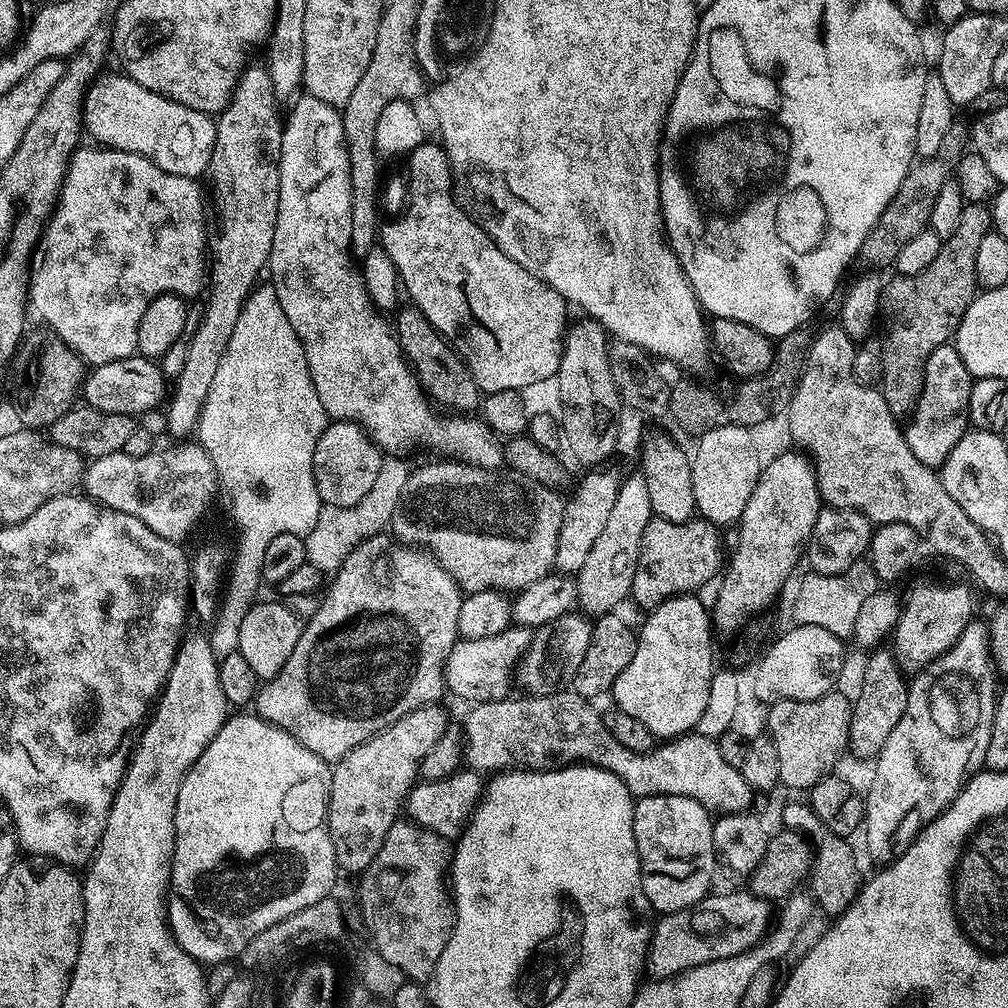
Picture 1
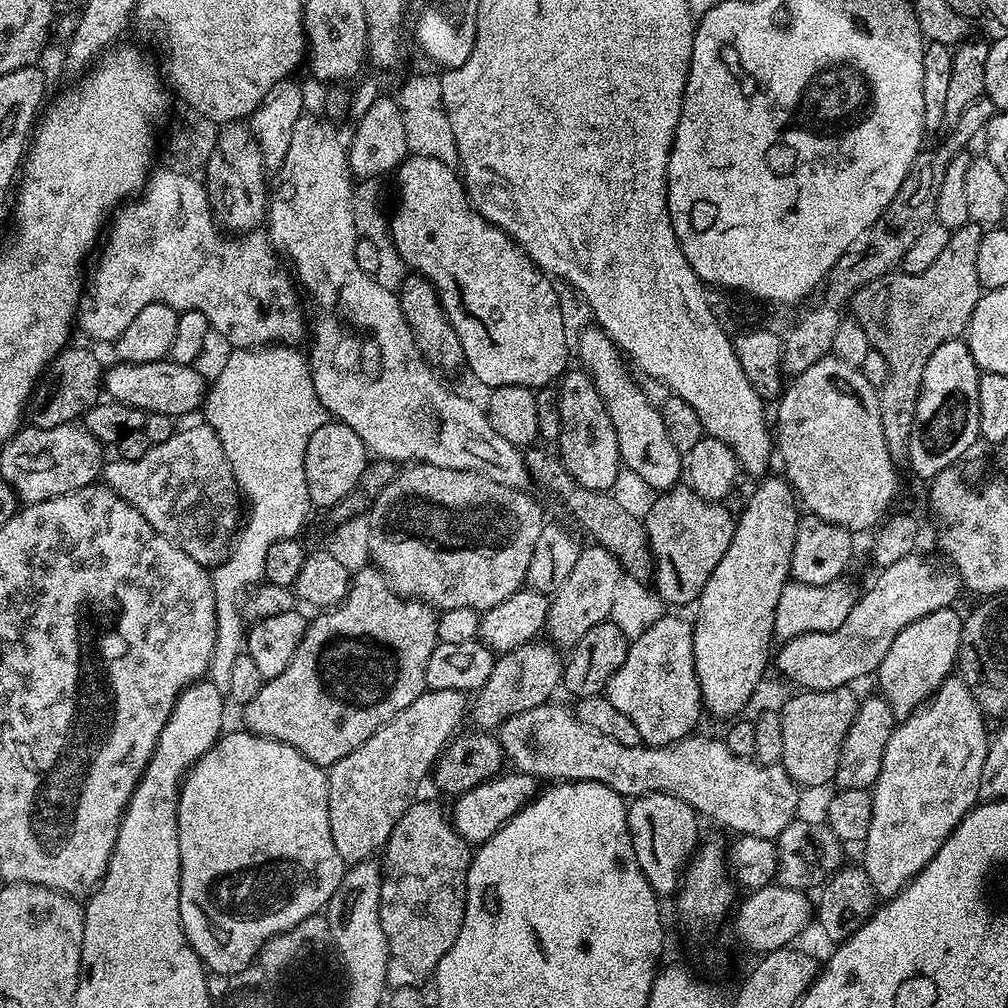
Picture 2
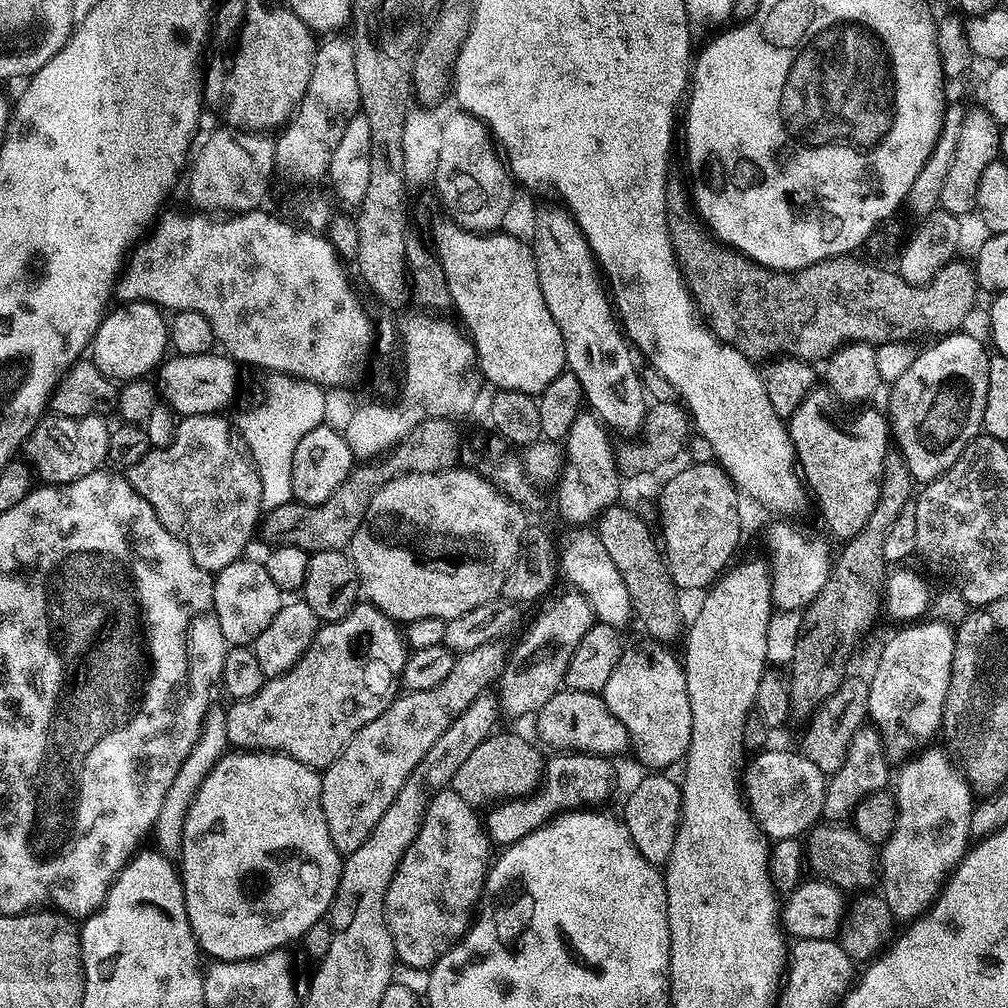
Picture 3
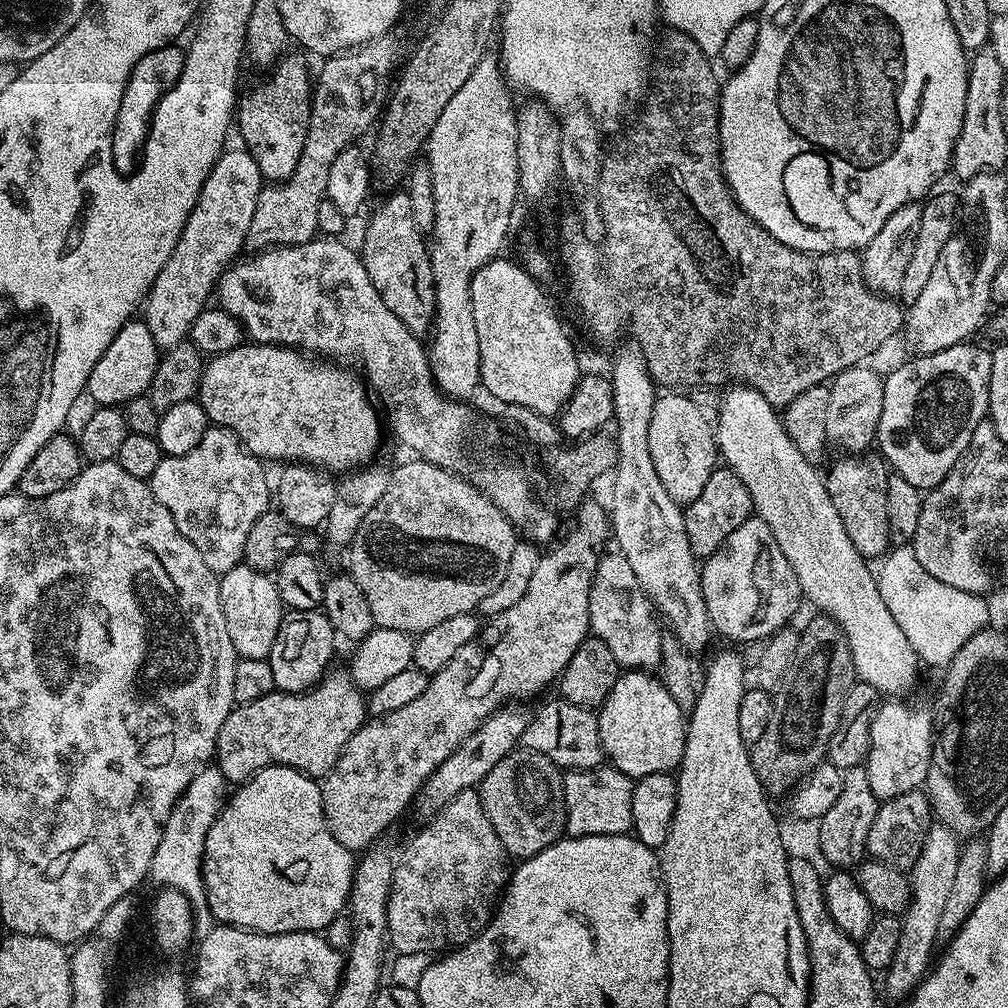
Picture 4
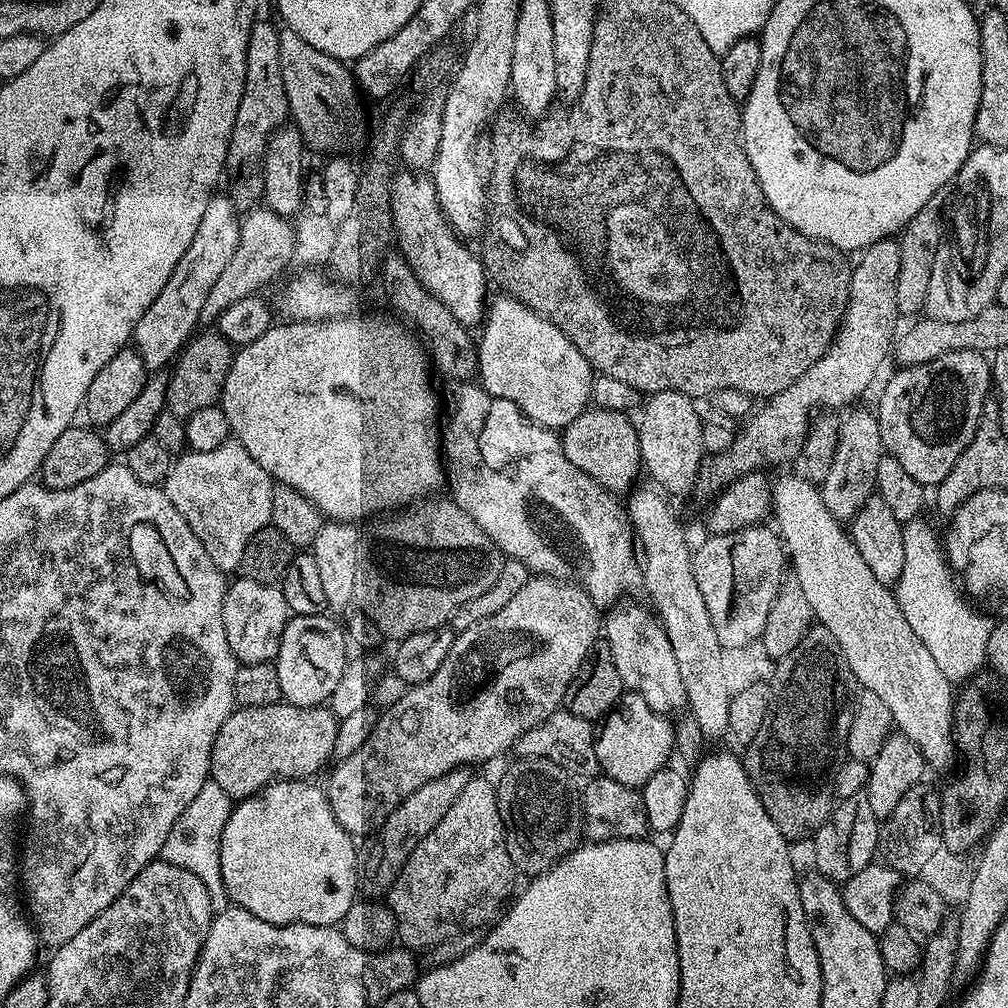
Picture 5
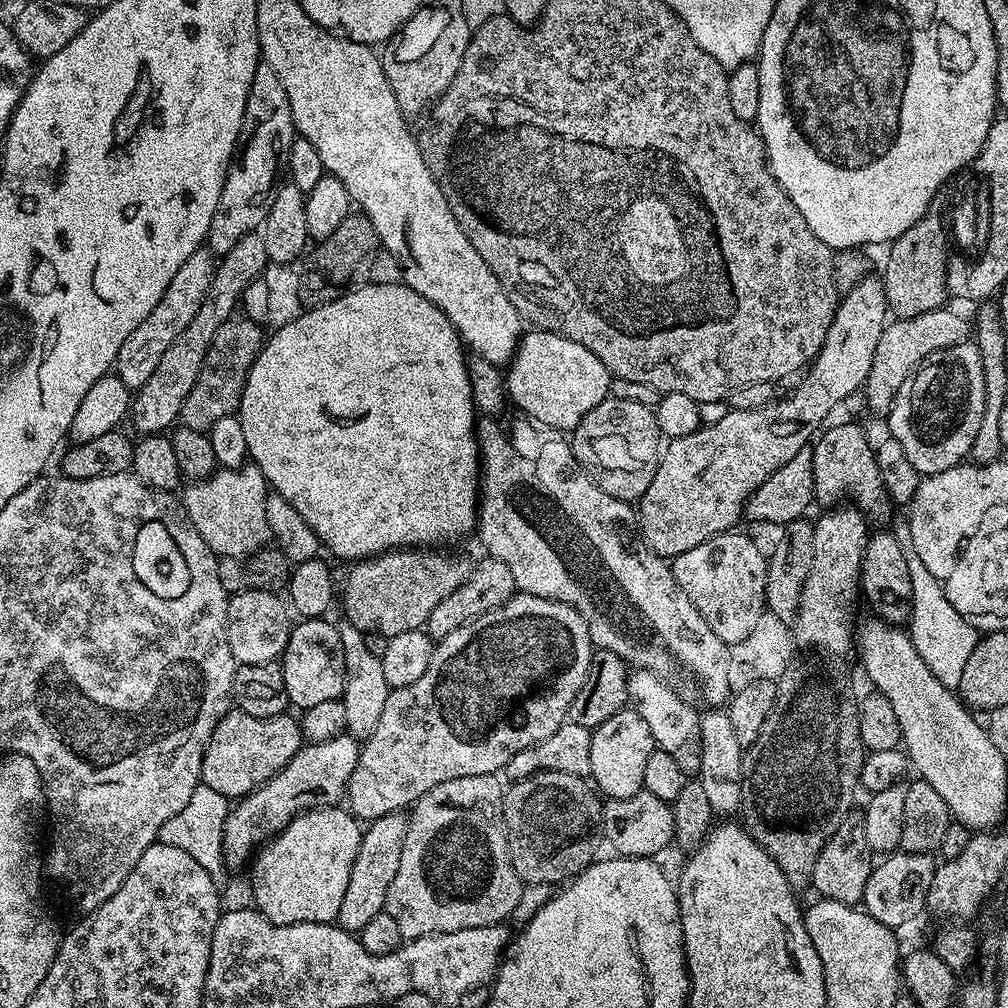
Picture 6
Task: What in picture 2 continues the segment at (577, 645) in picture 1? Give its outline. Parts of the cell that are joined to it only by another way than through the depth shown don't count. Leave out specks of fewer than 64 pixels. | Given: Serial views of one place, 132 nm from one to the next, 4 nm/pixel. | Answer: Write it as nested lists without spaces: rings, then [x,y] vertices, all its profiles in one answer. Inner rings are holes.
[[[533,642],[523,644],[514,650],[496,656],[496,665],[492,667],[490,678],[475,693],[476,705],[471,705],[470,720],[473,720],[475,727],[480,730],[496,730],[500,725],[507,722],[511,716],[522,714],[526,710],[534,710],[534,706],[542,706],[553,699],[556,691],[561,691],[564,682],[565,657],[561,649],[551,642]]]

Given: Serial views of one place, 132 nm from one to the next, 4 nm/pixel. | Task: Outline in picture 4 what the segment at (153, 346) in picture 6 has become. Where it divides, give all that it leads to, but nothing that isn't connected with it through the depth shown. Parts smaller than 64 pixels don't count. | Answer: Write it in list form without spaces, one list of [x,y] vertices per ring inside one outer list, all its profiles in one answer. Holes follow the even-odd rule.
[[[240,146],[231,148],[221,152],[214,162],[198,194],[198,202],[178,238],[176,249],[170,254],[166,266],[162,266],[143,305],[142,319],[156,347],[161,350],[189,339],[195,319],[209,303],[208,295],[217,291],[220,275],[241,255],[240,251],[245,251],[254,206],[258,206],[262,177],[258,162],[254,162],[248,151]]]

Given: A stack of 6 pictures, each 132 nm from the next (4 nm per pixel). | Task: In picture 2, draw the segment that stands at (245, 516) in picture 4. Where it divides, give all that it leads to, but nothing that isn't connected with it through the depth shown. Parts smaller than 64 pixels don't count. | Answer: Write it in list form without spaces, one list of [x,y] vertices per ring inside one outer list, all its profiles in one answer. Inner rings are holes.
[[[199,422],[193,428],[181,427],[166,442],[153,444],[142,458],[137,460],[109,459],[102,469],[103,483],[113,488],[130,506],[134,506],[170,542],[174,542],[194,562],[209,570],[223,564],[242,524],[242,493],[236,485],[234,470],[222,450],[218,434],[207,422]]]

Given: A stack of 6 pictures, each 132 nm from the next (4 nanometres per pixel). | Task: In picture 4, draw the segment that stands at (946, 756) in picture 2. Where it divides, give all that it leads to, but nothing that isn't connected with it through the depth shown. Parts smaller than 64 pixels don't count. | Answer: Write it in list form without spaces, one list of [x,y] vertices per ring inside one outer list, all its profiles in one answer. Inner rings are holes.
[[[943,826],[929,827],[922,850],[910,869],[912,896],[900,921],[898,950],[894,953],[894,962],[883,973],[884,988],[892,1000],[903,1001],[915,992],[921,981],[930,971],[933,963],[932,947],[938,944],[938,922],[942,920],[942,910],[946,906],[946,897],[954,886],[954,874],[958,874],[958,858],[961,841],[955,832]]]

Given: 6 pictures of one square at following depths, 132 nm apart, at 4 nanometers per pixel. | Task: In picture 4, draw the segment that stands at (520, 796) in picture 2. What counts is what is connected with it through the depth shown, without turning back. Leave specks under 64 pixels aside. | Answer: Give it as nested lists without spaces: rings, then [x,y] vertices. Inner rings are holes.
[[[611,766],[573,768],[563,773],[566,802],[565,833],[574,836],[623,836],[632,832],[634,818],[633,777]]]

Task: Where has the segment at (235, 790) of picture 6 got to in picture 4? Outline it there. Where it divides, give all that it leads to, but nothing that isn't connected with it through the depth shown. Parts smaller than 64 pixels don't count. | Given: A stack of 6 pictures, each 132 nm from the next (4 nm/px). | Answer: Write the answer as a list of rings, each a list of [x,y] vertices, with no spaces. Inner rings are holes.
[[[329,671],[324,679],[306,692],[281,692],[266,694],[249,704],[236,704],[232,713],[222,722],[216,739],[215,767],[222,770],[229,785],[239,786],[263,768],[280,764],[284,768],[296,768],[313,778],[323,778],[331,772],[346,742],[366,722],[366,696],[355,679],[347,671]]]

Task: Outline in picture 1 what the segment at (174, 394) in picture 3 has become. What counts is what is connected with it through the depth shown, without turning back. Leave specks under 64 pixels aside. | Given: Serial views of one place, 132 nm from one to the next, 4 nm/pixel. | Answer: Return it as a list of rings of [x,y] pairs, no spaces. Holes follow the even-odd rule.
[[[133,354],[124,360],[95,365],[84,377],[82,400],[87,407],[97,408],[106,414],[139,418],[143,412],[157,411],[165,403],[169,392],[170,384],[161,365],[155,359]]]

